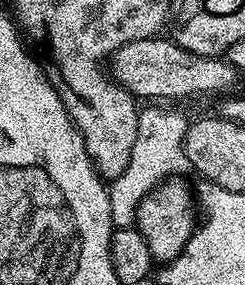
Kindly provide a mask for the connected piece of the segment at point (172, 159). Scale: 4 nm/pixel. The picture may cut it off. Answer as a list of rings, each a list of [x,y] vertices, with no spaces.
[[[147,105],[139,112],[137,137],[133,141],[133,153],[129,153],[129,165],[121,177],[110,180],[109,213],[115,227],[130,227],[135,222],[135,210],[155,187],[160,187],[166,179],[182,176],[188,170],[187,154],[183,152],[183,142],[187,136],[189,119],[171,105]]]

